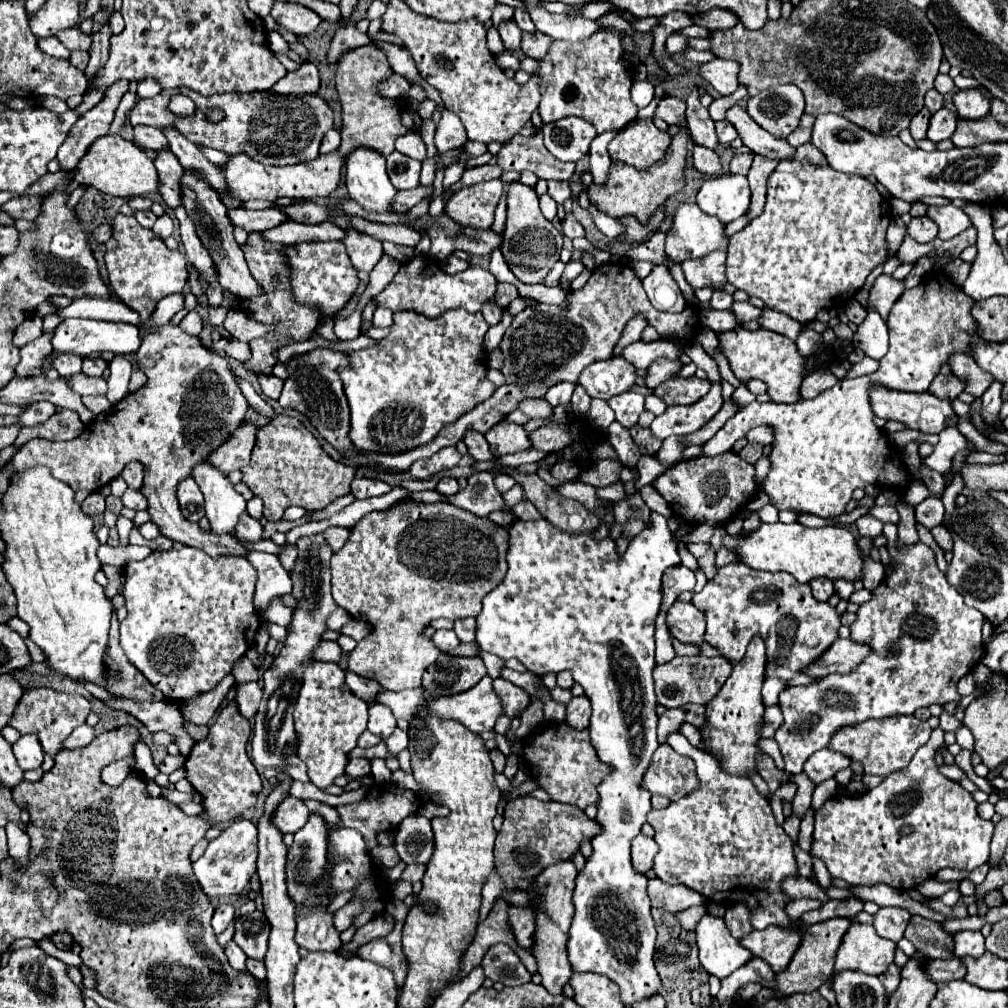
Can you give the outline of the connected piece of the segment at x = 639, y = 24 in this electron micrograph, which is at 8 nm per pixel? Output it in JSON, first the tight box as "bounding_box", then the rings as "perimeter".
{"bounding_box":[632,17,660,32],"perimeter":[[[649,17],[649,18],[636,18],[632,23],[632,27],[641,32],[651,32],[653,28],[659,23],[660,18]]]}

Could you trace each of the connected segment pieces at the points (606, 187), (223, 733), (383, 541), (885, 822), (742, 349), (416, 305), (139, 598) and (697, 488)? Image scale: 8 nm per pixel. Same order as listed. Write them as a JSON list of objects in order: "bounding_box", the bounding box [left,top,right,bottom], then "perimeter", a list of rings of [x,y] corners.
[{"bounding_box":[587,128,689,224],"perimeter":[[[683,128],[677,136],[673,136],[673,142],[661,162],[655,162],[647,170],[635,170],[633,166],[627,166],[623,162],[611,162],[605,184],[589,184],[587,186],[587,198],[591,204],[597,206],[599,212],[611,216],[611,218],[625,218],[635,216],[639,224],[647,224],[649,218],[657,212],[659,206],[663,206],[673,194],[677,194],[685,186],[685,146],[689,142],[687,128]]]},{"bounding_box":[185,702,263,822],"perimeter":[[[233,702],[221,710],[215,724],[209,728],[207,740],[197,742],[185,760],[187,780],[191,782],[195,792],[203,796],[203,808],[211,822],[231,822],[239,818],[245,810],[251,810],[255,806],[257,794],[263,788],[261,778],[245,752],[249,734],[249,720],[241,716]]]},{"bounding_box":[331,502,507,692],"perimeter":[[[399,502],[387,510],[369,512],[353,528],[351,538],[331,558],[331,596],[353,618],[361,618],[373,626],[373,632],[363,638],[349,654],[347,670],[377,680],[383,688],[399,692],[405,688],[419,688],[423,670],[439,656],[431,638],[423,630],[437,618],[456,621],[475,618],[482,609],[482,600],[505,578],[507,528],[479,518],[455,504],[419,504]]]},{"bounding_box":[811,728,993,890],"perimeter":[[[935,728],[929,742],[915,752],[913,762],[907,770],[889,774],[877,788],[871,788],[861,796],[833,796],[819,810],[815,810],[815,832],[811,854],[825,862],[833,878],[841,878],[857,886],[887,884],[897,890],[915,888],[919,882],[931,878],[943,868],[975,870],[989,862],[989,842],[993,834],[993,822],[979,818],[977,802],[957,782],[939,774],[935,764],[937,734],[943,730]]]},{"bounding_box":[719,328,805,404],"perimeter":[[[735,328],[735,330],[727,330],[727,332],[719,332],[719,348],[725,354],[725,358],[729,360],[729,366],[735,374],[735,378],[739,380],[751,380],[751,378],[759,378],[763,382],[767,382],[769,390],[767,394],[771,396],[773,402],[781,402],[781,404],[793,404],[797,400],[801,400],[799,396],[799,388],[803,382],[803,372],[805,372],[805,360],[803,356],[799,356],[795,342],[791,342],[789,338],[783,338],[783,334],[775,334],[771,330],[759,328],[755,332],[747,330],[747,328]]]},{"bounding_box":[377,256,497,318],"perimeter":[[[421,256],[401,264],[401,270],[395,274],[391,284],[377,296],[377,304],[387,306],[393,312],[415,310],[419,314],[425,314],[427,318],[435,318],[449,308],[465,308],[467,312],[479,312],[483,304],[495,296],[495,288],[497,280],[489,270],[469,266],[465,272],[451,276],[441,270],[441,264],[435,258]]]},{"bounding_box":[121,548,259,702],"perimeter":[[[181,548],[181,550],[167,550],[167,552],[153,552],[149,558],[141,560],[141,562],[129,562],[125,566],[125,586],[123,586],[123,598],[125,598],[125,608],[127,608],[127,618],[121,622],[121,646],[129,658],[129,662],[133,666],[137,666],[145,678],[165,694],[165,698],[173,700],[173,702],[183,702],[187,698],[193,698],[197,694],[203,694],[211,688],[215,688],[233,668],[233,664],[249,650],[249,642],[247,642],[247,634],[251,634],[251,642],[253,636],[259,628],[259,614],[253,608],[253,594],[255,594],[255,584],[257,584],[257,572],[253,570],[253,566],[245,560],[245,558],[237,558],[237,556],[221,556],[221,558],[211,558],[209,554],[205,554],[203,550],[197,548]]]},{"bounding_box":[655,450,757,524],"perimeter":[[[729,450],[715,458],[693,458],[671,466],[655,480],[655,488],[683,524],[727,524],[757,496],[755,466]]]}]

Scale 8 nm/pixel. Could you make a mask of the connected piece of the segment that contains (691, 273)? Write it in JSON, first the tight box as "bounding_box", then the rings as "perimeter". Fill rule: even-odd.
{"bounding_box":[681,248,727,290],"perimeter":[[[723,248],[703,256],[703,258],[693,258],[681,264],[685,280],[689,282],[691,288],[713,288],[713,290],[723,290],[727,284],[725,278],[725,258],[727,252]]]}

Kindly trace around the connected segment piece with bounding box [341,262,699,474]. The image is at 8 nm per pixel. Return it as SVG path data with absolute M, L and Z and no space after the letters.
M617 262L617 264L597 266L581 290L569 290L567 306L537 304L535 308L525 308L513 318L513 324L507 328L499 346L505 356L505 366L503 366L505 384L497 388L487 402L481 402L471 412L463 414L463 418L457 418L455 422L445 426L437 434L437 438L427 446L417 446L415 450L407 450L403 454L379 454L371 450L353 448L353 450L341 452L341 456L357 466L379 466L381 470L389 470L395 474L407 472L415 460L429 458L445 446L455 446L457 442L463 440L465 432L469 430L485 434L491 426L495 426L507 414L517 410L521 400L543 398L545 392L559 382L577 382L585 366L597 360L609 360L613 356L613 348L617 346L625 324L635 314L643 314L647 322L663 338L689 340L693 338L699 326L697 310L691 306L687 306L679 314L653 310L649 298L643 292L641 280L635 278L635 274L629 270L627 264Z

